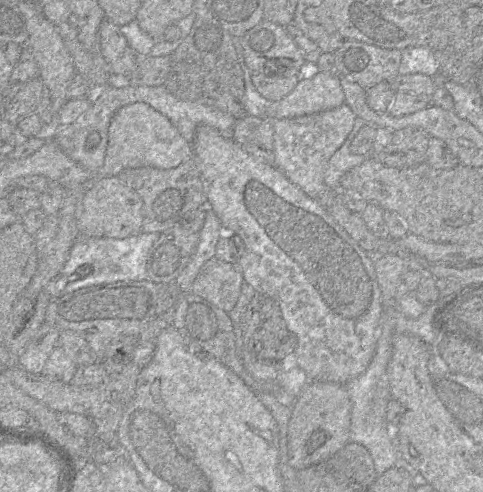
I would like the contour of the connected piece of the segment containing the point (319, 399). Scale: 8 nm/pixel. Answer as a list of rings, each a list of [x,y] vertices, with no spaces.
[[[310,381],[291,407],[288,464],[296,471],[327,461],[350,442],[351,401],[345,385]]]

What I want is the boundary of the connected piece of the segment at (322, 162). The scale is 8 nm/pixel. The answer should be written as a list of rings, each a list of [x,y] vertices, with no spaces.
[[[343,104],[308,116],[273,119],[276,168],[323,207],[332,198],[332,189],[324,182],[325,171],[333,154],[351,133],[356,118],[351,108]]]

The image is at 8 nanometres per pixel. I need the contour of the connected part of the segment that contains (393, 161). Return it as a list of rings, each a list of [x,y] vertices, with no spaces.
[[[415,126],[397,130],[390,143],[375,156],[384,166],[408,169],[426,162],[431,136]]]

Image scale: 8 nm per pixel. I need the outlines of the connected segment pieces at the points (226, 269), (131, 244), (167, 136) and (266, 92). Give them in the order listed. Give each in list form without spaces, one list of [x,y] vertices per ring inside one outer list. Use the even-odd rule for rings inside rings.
[[[214,257],[200,269],[192,284],[191,292],[228,314],[238,301],[243,282],[244,279],[238,264],[225,263]]]
[[[139,233],[124,239],[78,238],[61,271],[61,275],[68,279],[63,295],[101,284],[149,280],[148,255],[160,235],[161,233]]]
[[[133,103],[120,108],[110,122],[101,174],[118,176],[126,169],[140,167],[168,170],[192,157],[192,145],[180,135],[168,118],[146,103]]]
[[[275,70],[264,71],[267,72],[267,76],[263,73],[252,72],[252,82],[261,96],[274,104],[288,96],[301,79],[301,74],[282,77],[283,73],[270,72]]]

